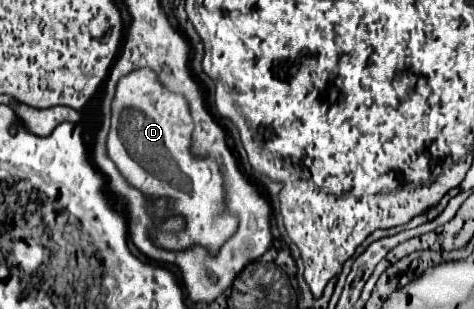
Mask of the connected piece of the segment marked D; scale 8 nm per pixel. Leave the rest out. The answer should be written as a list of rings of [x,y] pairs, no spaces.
[[[140,68],[132,70],[124,78],[118,80],[116,84],[116,94],[112,100],[112,114],[110,114],[110,134],[106,140],[106,154],[108,158],[116,164],[124,180],[140,190],[150,202],[158,198],[166,198],[166,214],[164,218],[170,216],[180,216],[184,218],[184,228],[178,232],[164,232],[160,228],[150,228],[150,238],[158,248],[164,250],[190,250],[194,246],[202,246],[208,250],[210,256],[216,256],[218,248],[222,248],[224,240],[228,240],[236,228],[238,228],[238,218],[228,212],[226,208],[226,192],[224,192],[224,176],[212,156],[200,158],[196,156],[190,146],[192,146],[192,130],[194,122],[190,116],[188,102],[182,94],[174,94],[166,90],[158,76],[150,68]]]

